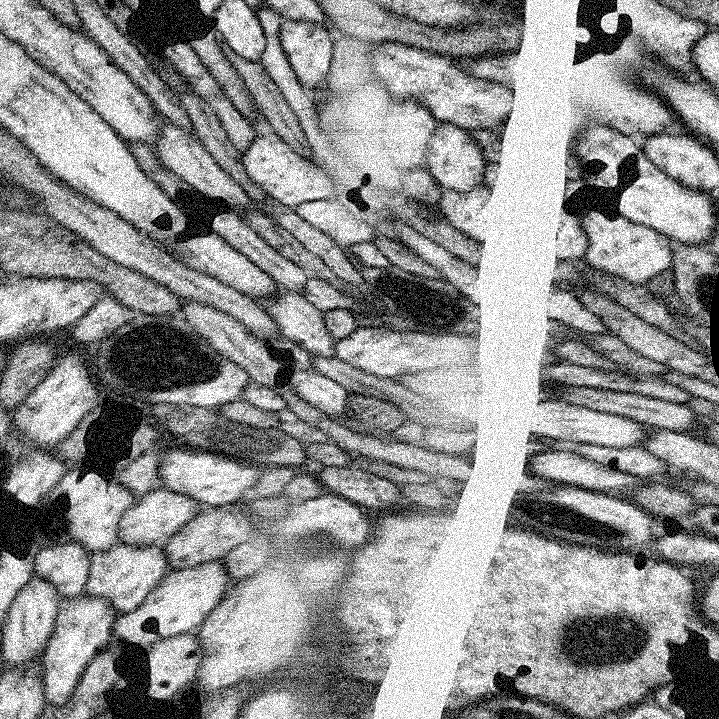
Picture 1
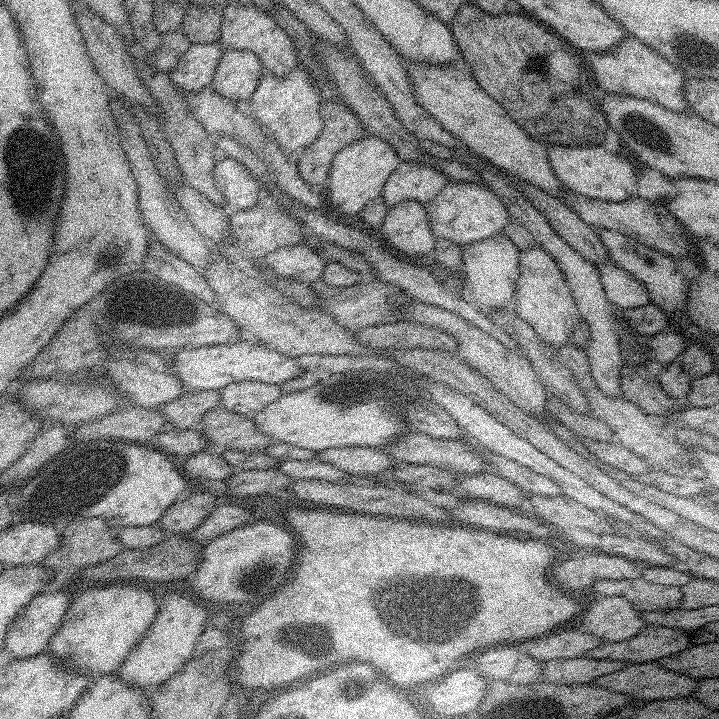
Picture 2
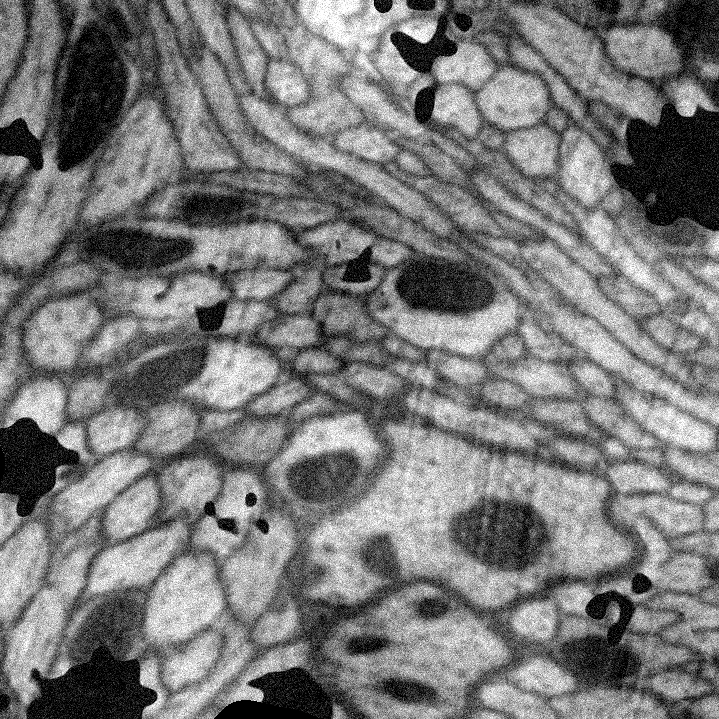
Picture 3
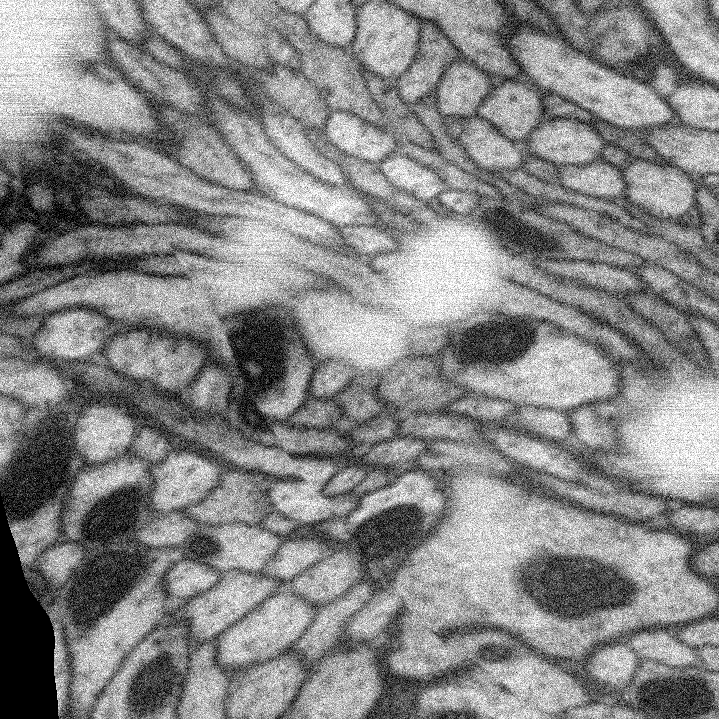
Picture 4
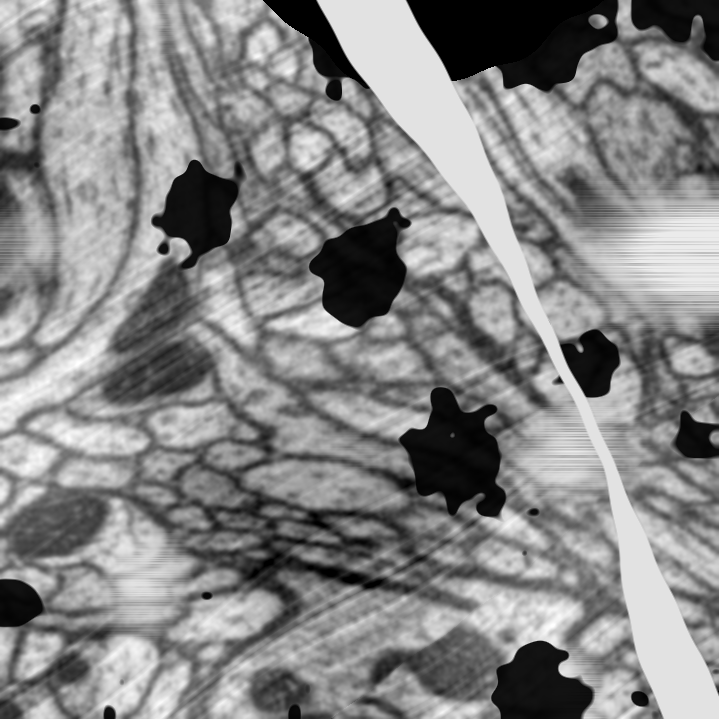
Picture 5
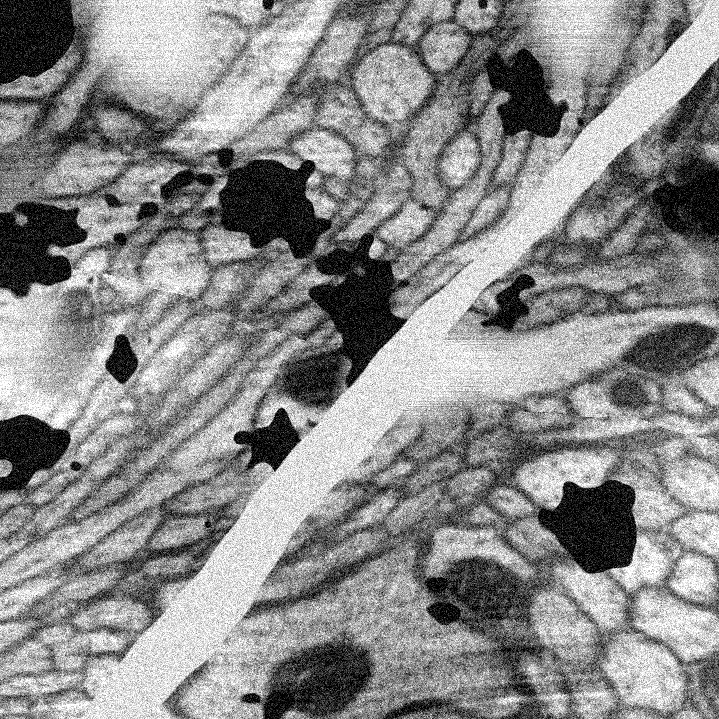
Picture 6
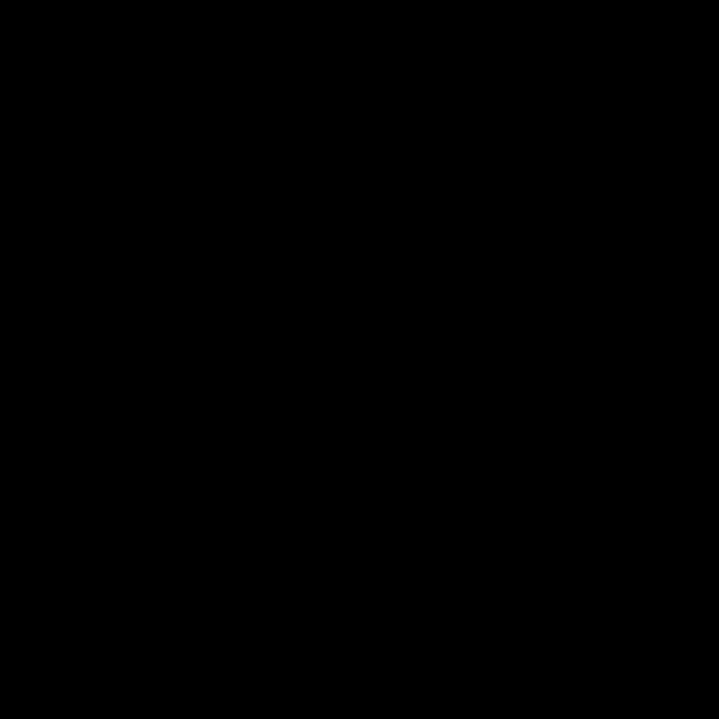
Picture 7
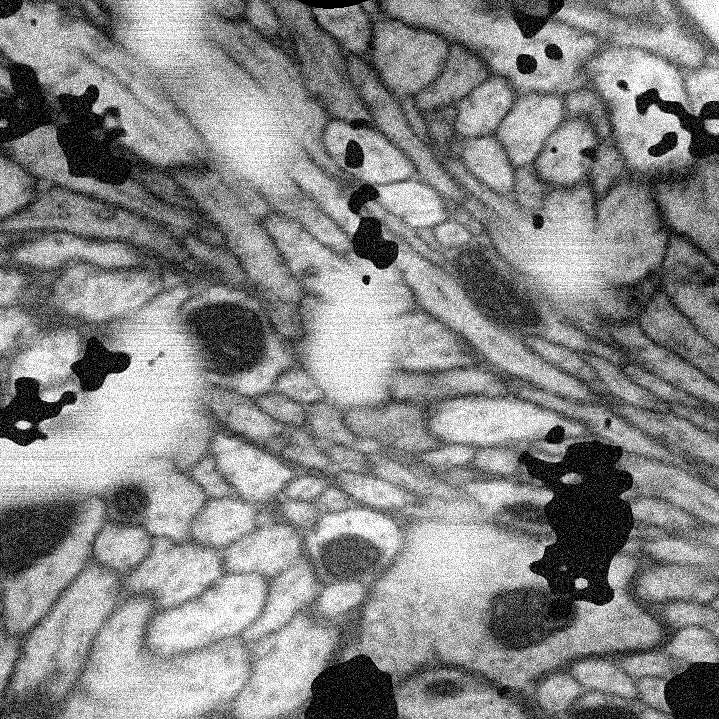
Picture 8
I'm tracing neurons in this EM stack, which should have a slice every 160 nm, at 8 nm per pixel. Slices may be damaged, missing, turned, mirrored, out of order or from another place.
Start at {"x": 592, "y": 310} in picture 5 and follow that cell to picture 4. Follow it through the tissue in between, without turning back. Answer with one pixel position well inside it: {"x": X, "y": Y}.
{"x": 565, "y": 142}

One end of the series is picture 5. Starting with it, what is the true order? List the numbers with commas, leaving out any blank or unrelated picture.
5, 2, 3, 6, 4, 8, 1

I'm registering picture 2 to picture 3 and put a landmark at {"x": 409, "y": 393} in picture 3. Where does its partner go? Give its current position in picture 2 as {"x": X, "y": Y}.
{"x": 340, "y": 483}

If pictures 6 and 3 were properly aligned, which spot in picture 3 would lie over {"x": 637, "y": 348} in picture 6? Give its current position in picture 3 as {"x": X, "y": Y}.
{"x": 166, "y": 240}

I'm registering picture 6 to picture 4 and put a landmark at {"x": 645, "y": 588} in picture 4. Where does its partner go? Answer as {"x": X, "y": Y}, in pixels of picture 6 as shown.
{"x": 232, "y": 687}

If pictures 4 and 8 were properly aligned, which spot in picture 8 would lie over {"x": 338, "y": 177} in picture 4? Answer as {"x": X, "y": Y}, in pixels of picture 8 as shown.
{"x": 319, "y": 192}

